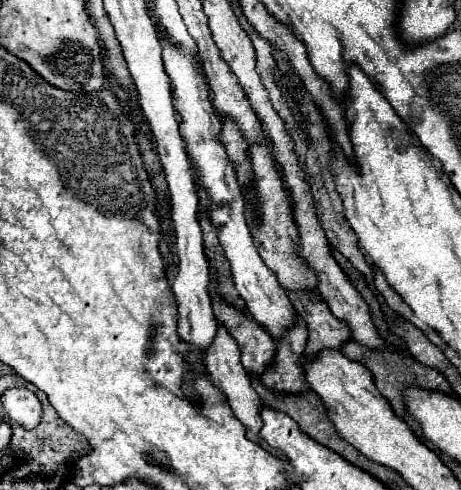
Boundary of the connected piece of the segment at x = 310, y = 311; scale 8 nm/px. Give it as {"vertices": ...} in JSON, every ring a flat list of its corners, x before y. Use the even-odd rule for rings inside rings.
{"vertices":[[288,291,288,297,296,301,296,309,308,327,308,359,314,359,324,349,342,349,344,341,350,339,350,329,330,313,324,301,316,301,312,295,300,297,300,293,292,291]]}

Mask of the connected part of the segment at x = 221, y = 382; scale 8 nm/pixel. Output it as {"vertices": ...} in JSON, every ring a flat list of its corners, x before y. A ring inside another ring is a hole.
{"vertices":[[222,325,218,327,218,333,216,333,216,337,214,337,214,341,212,341,212,345,210,345,210,349,208,349,204,361,206,361,206,371,208,371,210,381,214,381,214,385,222,391,222,395,226,397,226,401,228,401,232,413,234,413,236,419,246,427,248,439,252,439,252,441,256,441,256,443,262,443,264,449,268,449,274,457,286,459,284,453,280,453,278,449,272,449,266,441,260,441,260,429,262,429,260,409,264,407,264,403,262,403,260,395,252,389,250,377,248,377,248,373,244,371,244,367,242,367,242,363,240,363,240,349,238,349,236,341,230,337,230,333,228,333]]}

